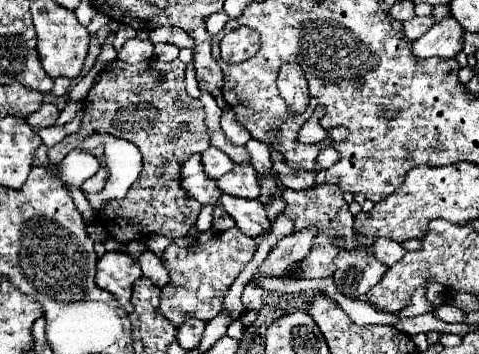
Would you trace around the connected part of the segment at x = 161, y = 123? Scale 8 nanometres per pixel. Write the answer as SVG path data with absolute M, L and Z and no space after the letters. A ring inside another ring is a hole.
M115 59L113 63L109 63L99 81L93 85L93 89L87 93L85 99L85 115L81 121L81 131L71 135L71 143L57 143L55 147L49 149L49 159L53 159L53 163L61 163L61 159L85 137L91 133L111 133L123 139L129 139L131 143L135 143L143 155L143 173L139 175L137 183L133 183L133 187L129 189L129 193L125 195L125 199L113 201L109 205L103 207L99 221L107 225L107 231L121 243L127 241L145 241L149 235L159 233L159 235L167 235L167 237L185 237L189 227L195 223L201 205L195 199L189 199L185 195L185 191L181 189L181 165L193 155L193 153L201 153L211 145L211 137L209 137L209 129L205 125L205 111L201 107L201 103L197 99L193 99L187 91L185 91L185 63L175 59L175 61L159 61L159 59L147 59L143 63L137 65L129 65L123 63L119 59Z

